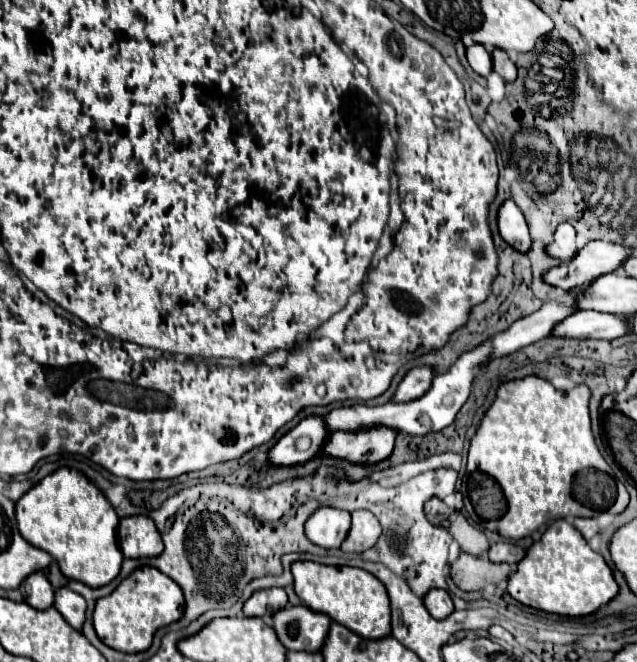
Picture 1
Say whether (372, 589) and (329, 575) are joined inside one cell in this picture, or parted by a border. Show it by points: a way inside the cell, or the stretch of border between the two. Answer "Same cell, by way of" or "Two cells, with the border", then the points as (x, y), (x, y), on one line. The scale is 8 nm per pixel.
Same cell, by way of (352, 574)

